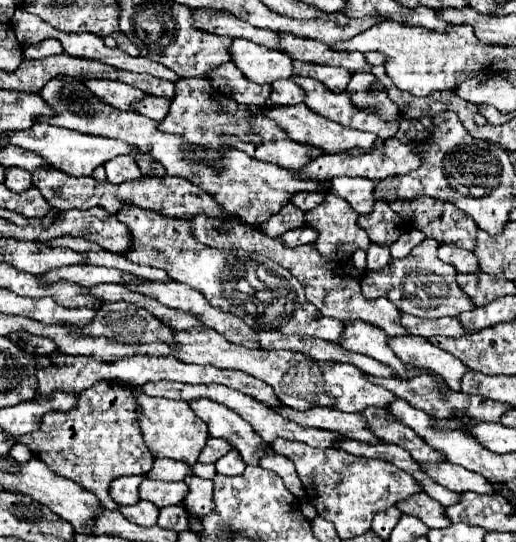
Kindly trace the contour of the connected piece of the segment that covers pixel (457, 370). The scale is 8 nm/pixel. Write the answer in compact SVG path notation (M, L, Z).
M405 336L405 340L391 338L389 346L401 356L401 360L405 360L405 364L437 372L451 390L459 390L459 380L469 370L453 354L429 344L429 340L421 336Z

